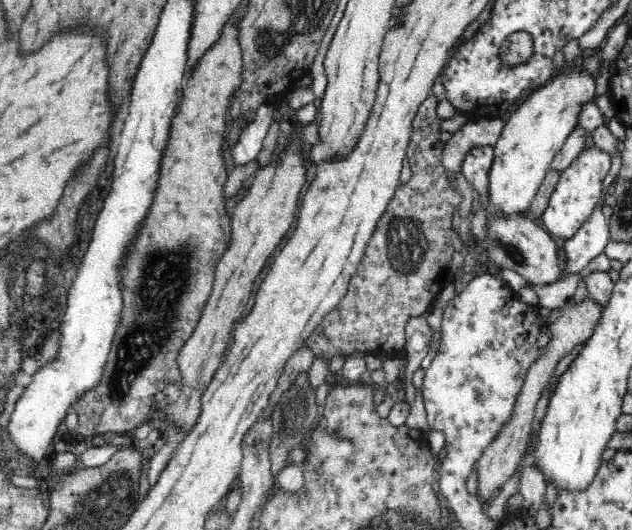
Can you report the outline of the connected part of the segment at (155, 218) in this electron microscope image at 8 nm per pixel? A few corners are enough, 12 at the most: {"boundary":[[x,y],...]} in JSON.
{"boundary":[[237,21],[185,80],[81,430],[148,421],[229,243]]}

